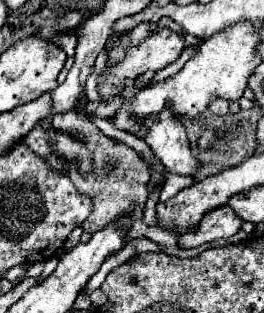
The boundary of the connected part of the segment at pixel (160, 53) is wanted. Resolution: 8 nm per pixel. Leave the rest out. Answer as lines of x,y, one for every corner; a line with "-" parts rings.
168,28
152,32
144,44
128,50
122,62
108,68
108,78
98,90
100,96
104,100
110,100
122,88
126,78
136,78
148,70
158,72
166,68
180,56
182,48
184,48
182,34

